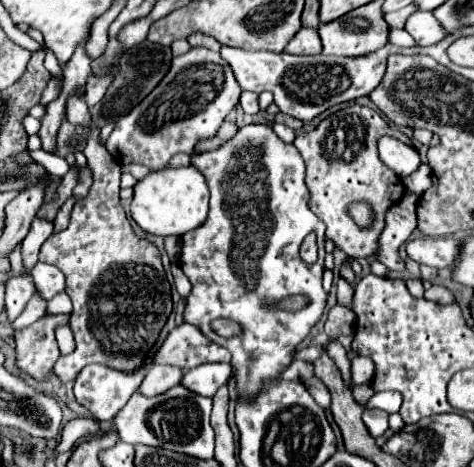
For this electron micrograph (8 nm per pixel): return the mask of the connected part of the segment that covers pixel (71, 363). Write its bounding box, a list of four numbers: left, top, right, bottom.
[39,133,173,383]

